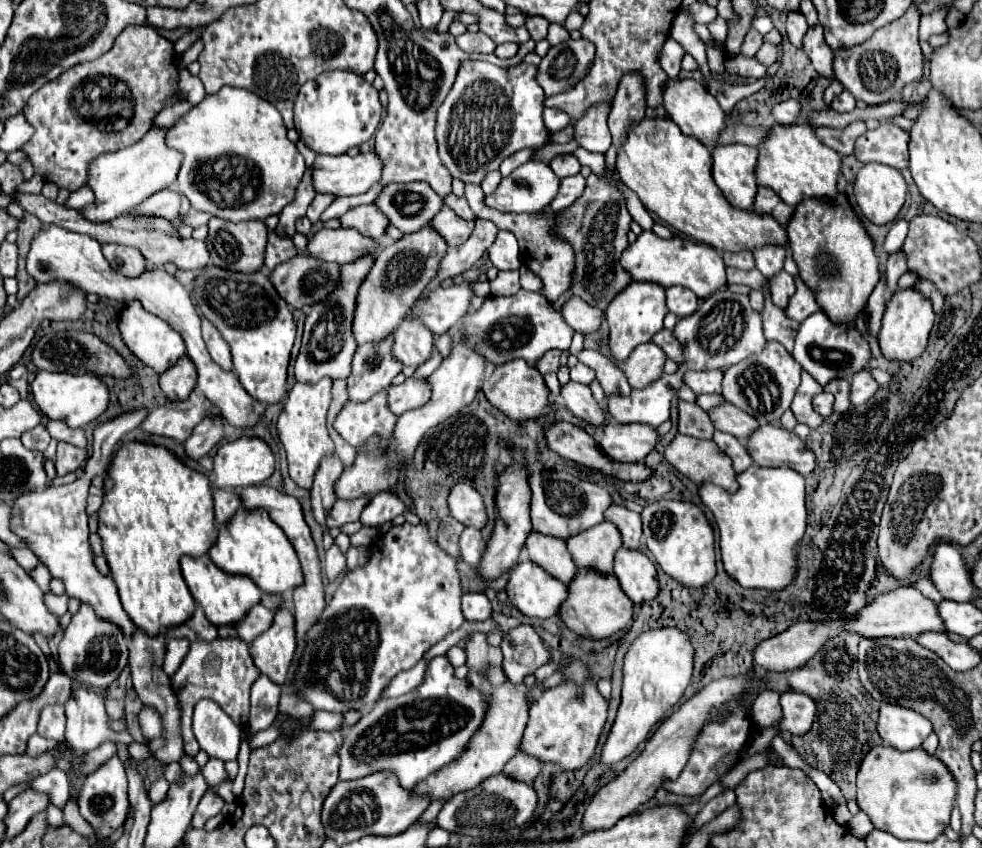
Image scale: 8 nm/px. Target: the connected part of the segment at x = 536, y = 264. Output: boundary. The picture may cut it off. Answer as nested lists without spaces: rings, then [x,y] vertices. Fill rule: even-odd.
[[[465,185],[465,199],[469,201],[473,213],[479,219],[489,219],[497,225],[497,229],[507,229],[517,237],[519,247],[521,247],[521,259],[543,281],[541,295],[549,303],[553,303],[561,293],[565,293],[565,289],[569,287],[569,281],[571,281],[571,273],[573,273],[573,249],[571,249],[571,245],[565,245],[561,239],[557,239],[553,235],[553,219],[555,219],[553,211],[545,211],[545,213],[497,211],[493,207],[485,205],[485,197],[483,197],[483,191],[479,185]]]

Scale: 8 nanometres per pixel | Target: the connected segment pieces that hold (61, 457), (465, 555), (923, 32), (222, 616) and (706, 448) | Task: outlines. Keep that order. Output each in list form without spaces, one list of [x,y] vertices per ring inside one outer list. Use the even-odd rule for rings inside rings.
[[[61,441],[57,445],[57,457],[55,457],[57,475],[73,473],[77,467],[81,467],[81,463],[85,461],[85,457],[87,457],[85,449],[79,449],[79,447],[73,447],[73,445]]]
[[[465,527],[463,533],[461,533],[461,537],[459,537],[461,559],[465,563],[469,563],[471,567],[477,567],[479,565],[479,559],[481,559],[481,553],[483,553],[483,547],[485,547],[485,541],[481,539],[479,529]]]
[[[935,9],[933,15],[925,15],[920,19],[919,40],[929,41],[929,37],[947,31],[945,23],[949,9]]]
[[[207,555],[181,557],[181,573],[185,577],[185,583],[189,585],[189,591],[193,593],[193,599],[203,607],[205,615],[213,625],[233,625],[237,617],[245,617],[249,607],[257,605],[261,599],[261,589],[257,589],[251,577],[225,573],[223,569],[217,569],[217,565],[213,565],[213,561],[209,561]]]
[[[679,433],[665,447],[665,459],[697,485],[715,483],[727,491],[737,491],[731,461],[717,449],[713,441]]]

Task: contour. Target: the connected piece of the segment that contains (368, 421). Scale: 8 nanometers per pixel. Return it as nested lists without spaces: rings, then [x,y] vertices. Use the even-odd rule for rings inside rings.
[[[381,391],[377,397],[373,397],[373,401],[367,403],[347,401],[333,427],[349,445],[355,447],[355,451],[359,451],[371,437],[379,437],[381,447],[389,445],[395,423],[397,417],[393,417],[389,411],[387,391]]]

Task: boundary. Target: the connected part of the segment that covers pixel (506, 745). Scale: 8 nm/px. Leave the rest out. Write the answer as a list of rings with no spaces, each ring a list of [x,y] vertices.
[[[509,681],[501,687],[493,687],[493,699],[489,705],[489,713],[485,715],[485,725],[481,725],[477,735],[473,735],[467,753],[461,755],[461,761],[457,761],[457,765],[441,769],[441,773],[433,773],[433,777],[427,777],[421,785],[415,787],[415,793],[429,795],[431,799],[451,799],[453,793],[461,793],[461,789],[473,789],[473,785],[479,785],[481,781],[485,781],[485,777],[501,773],[509,757],[517,755],[519,743],[523,739],[523,731],[529,719],[529,709],[525,709],[527,693],[529,689],[525,685],[515,687]]]

